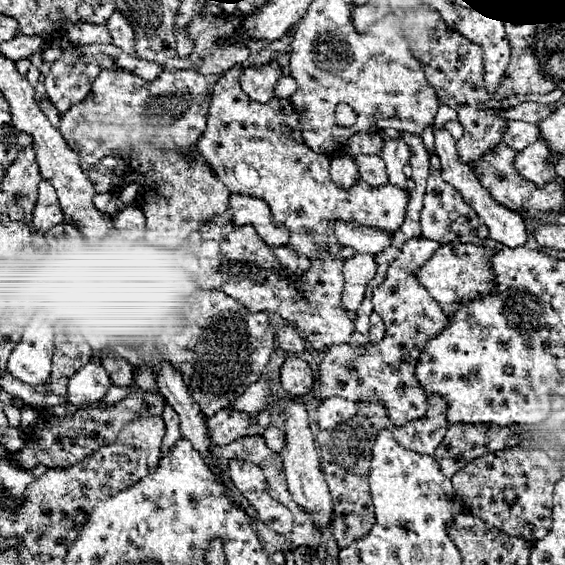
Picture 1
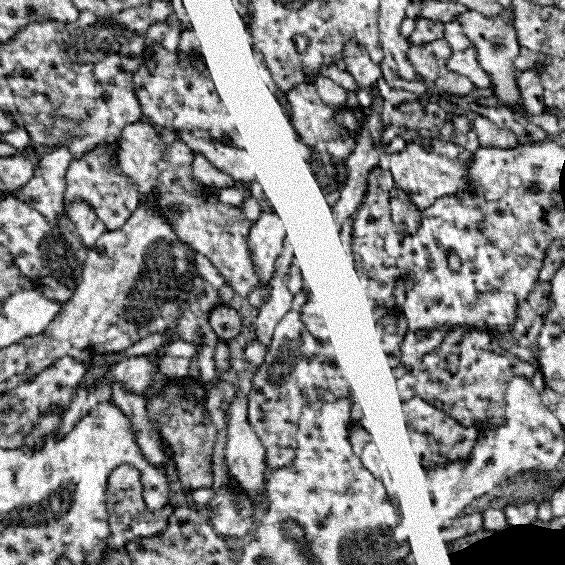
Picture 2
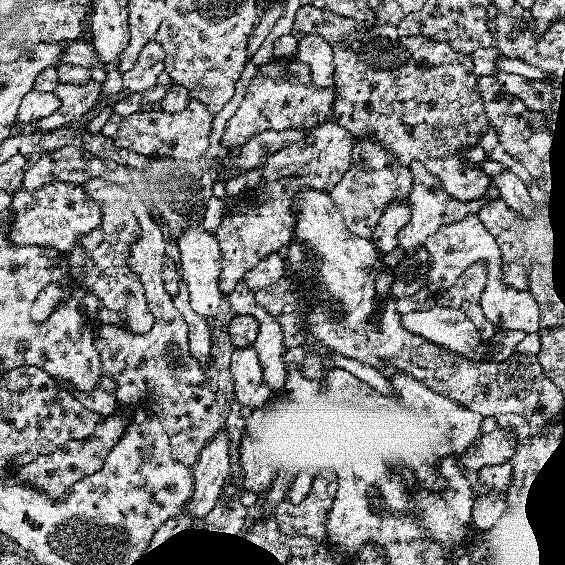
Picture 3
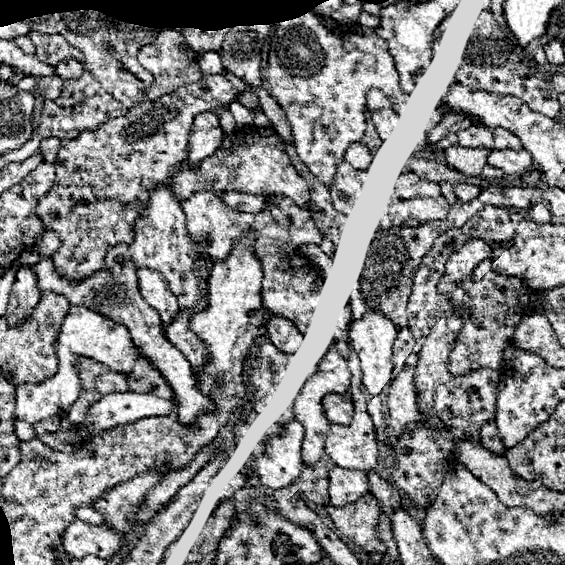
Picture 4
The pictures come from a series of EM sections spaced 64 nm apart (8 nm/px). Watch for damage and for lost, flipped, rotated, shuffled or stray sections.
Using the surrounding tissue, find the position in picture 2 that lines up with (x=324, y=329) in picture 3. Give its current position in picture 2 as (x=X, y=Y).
(x=147, y=321)

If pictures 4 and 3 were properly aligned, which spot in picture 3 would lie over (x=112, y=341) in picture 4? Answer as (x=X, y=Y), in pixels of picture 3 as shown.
(x=441, y=258)

